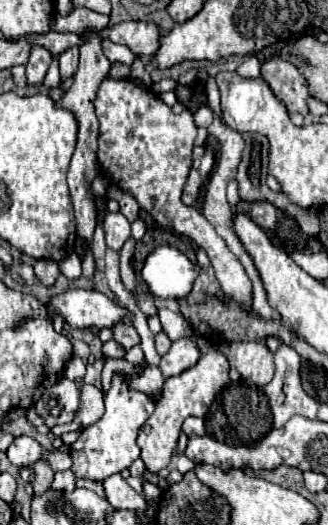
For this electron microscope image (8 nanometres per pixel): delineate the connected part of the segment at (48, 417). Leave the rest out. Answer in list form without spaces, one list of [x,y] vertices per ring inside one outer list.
[[[62,378],[54,386],[46,388],[38,402],[34,404],[36,414],[44,420],[48,428],[56,424],[70,422],[80,408],[80,390],[78,382]]]

